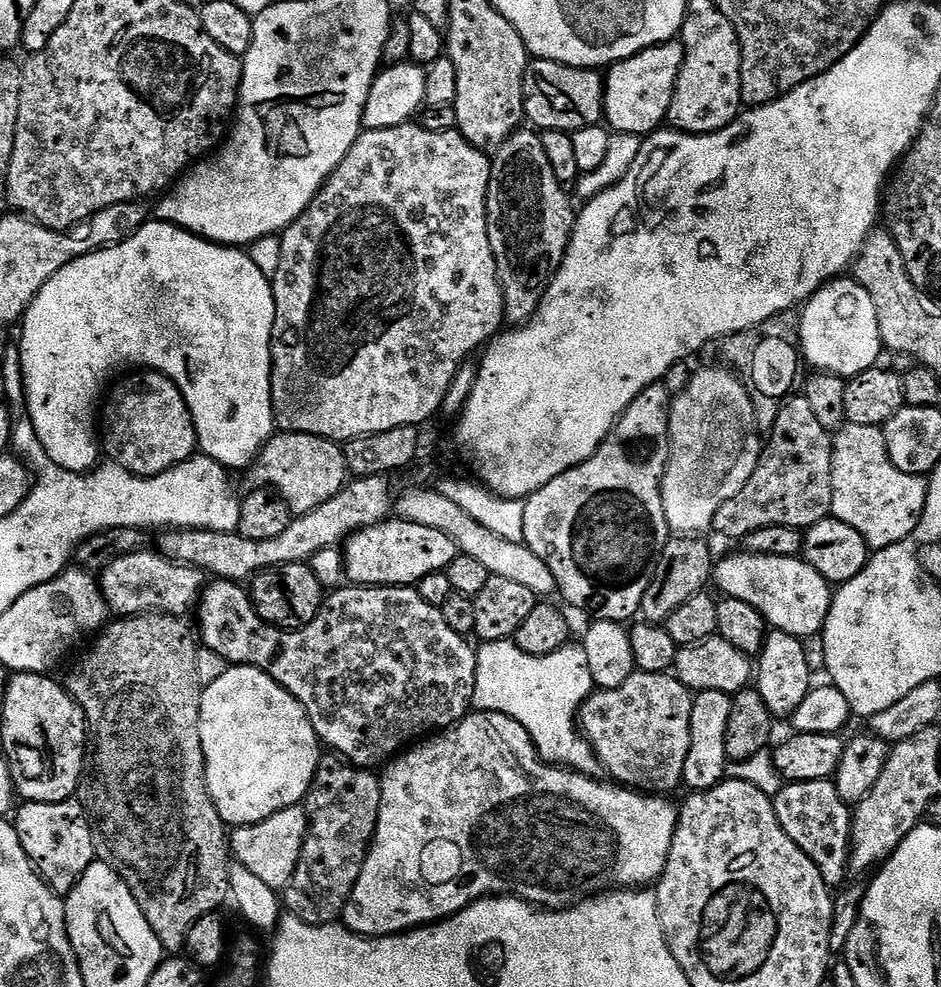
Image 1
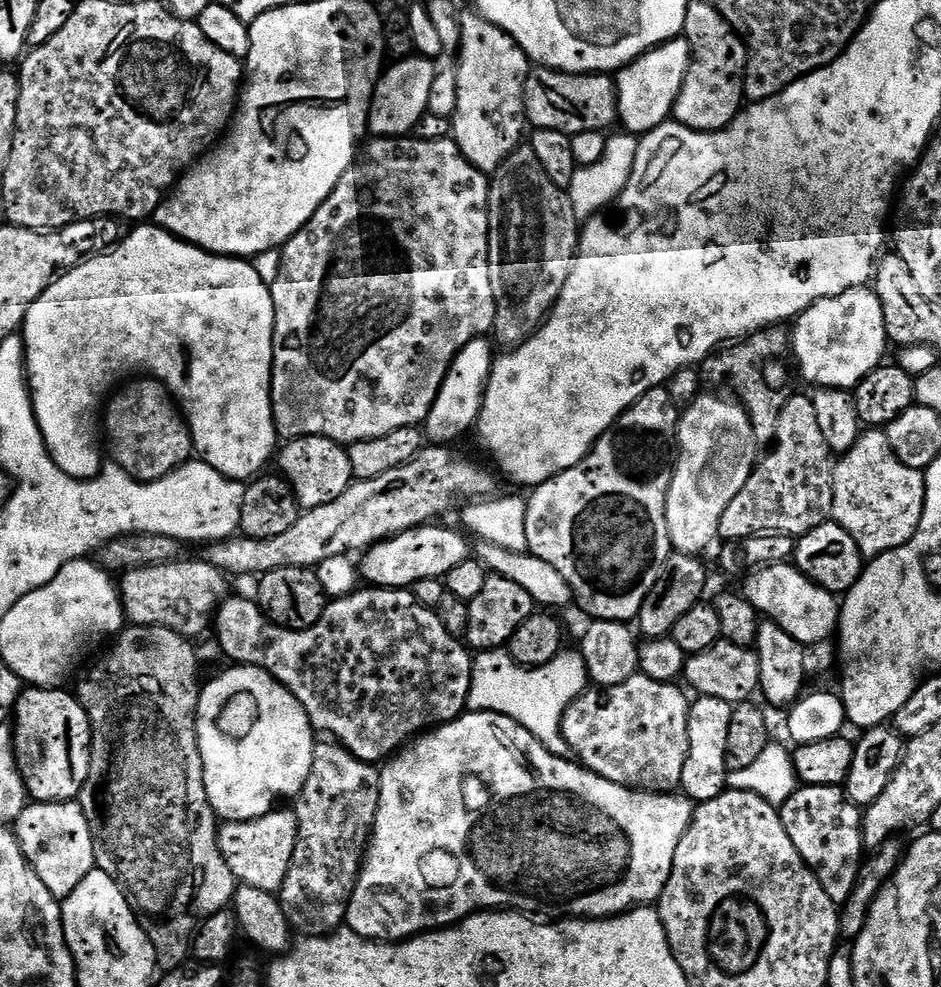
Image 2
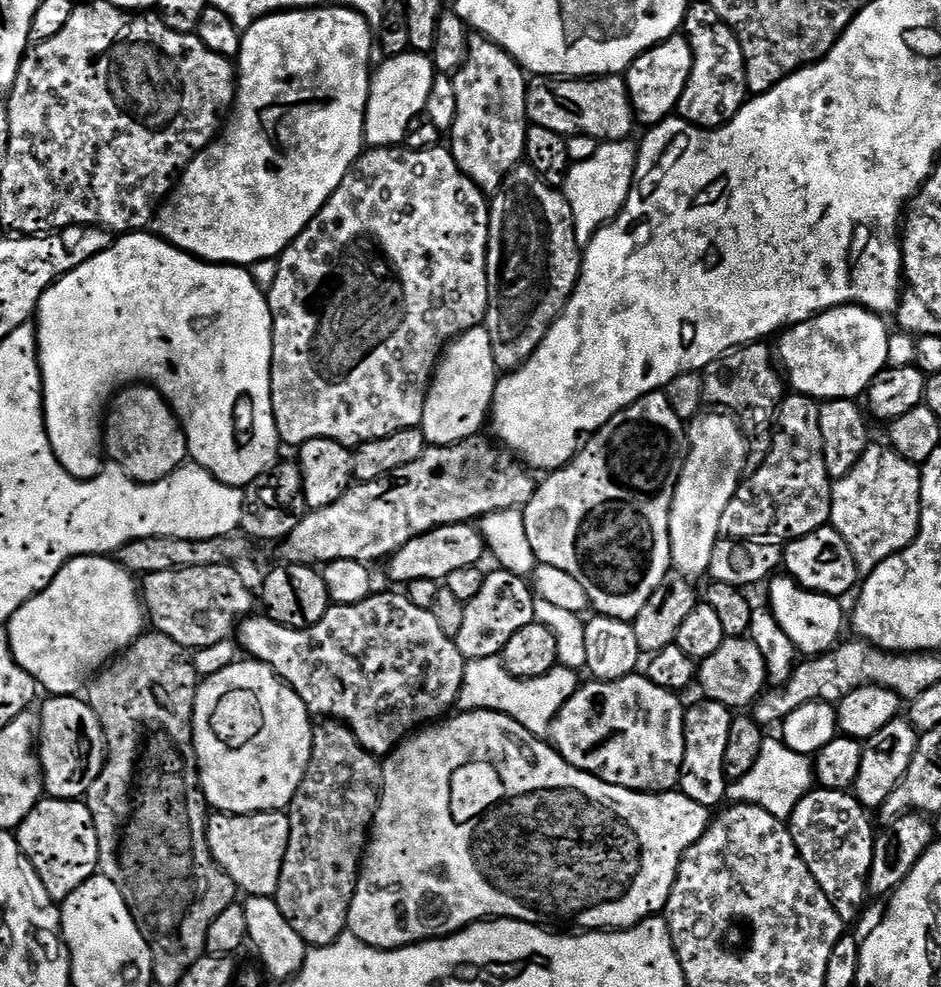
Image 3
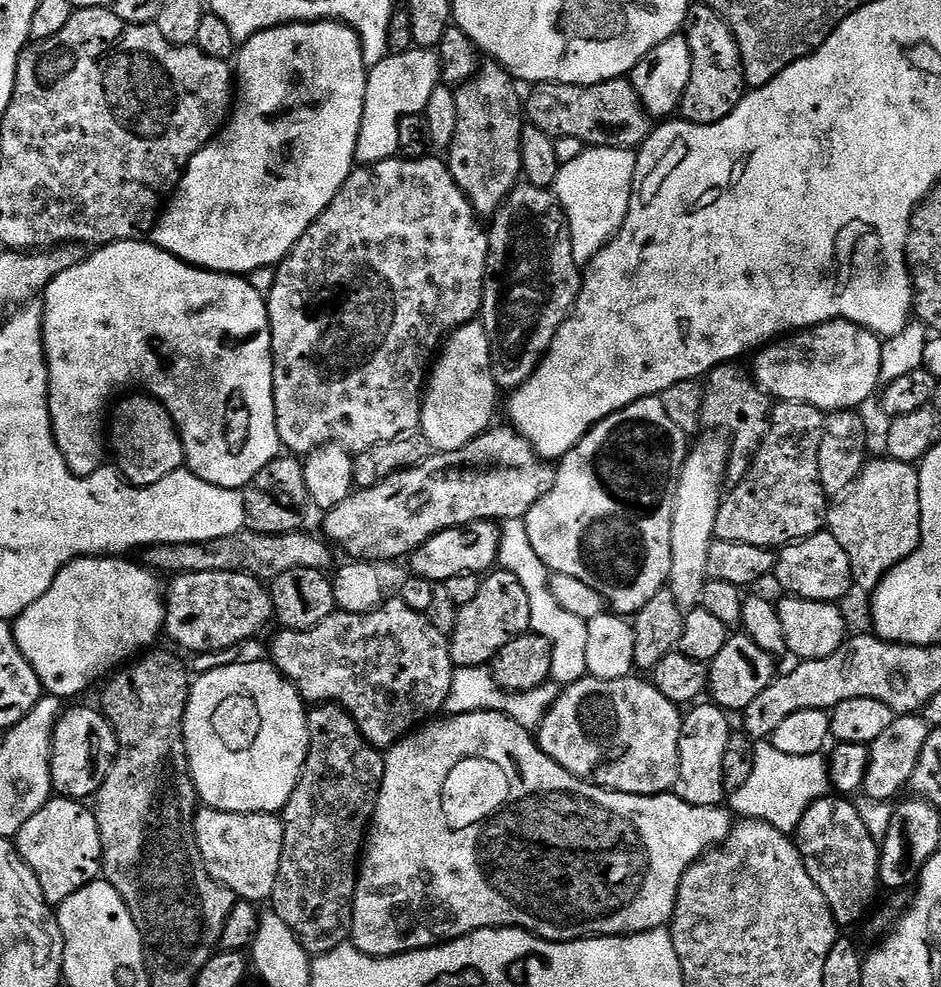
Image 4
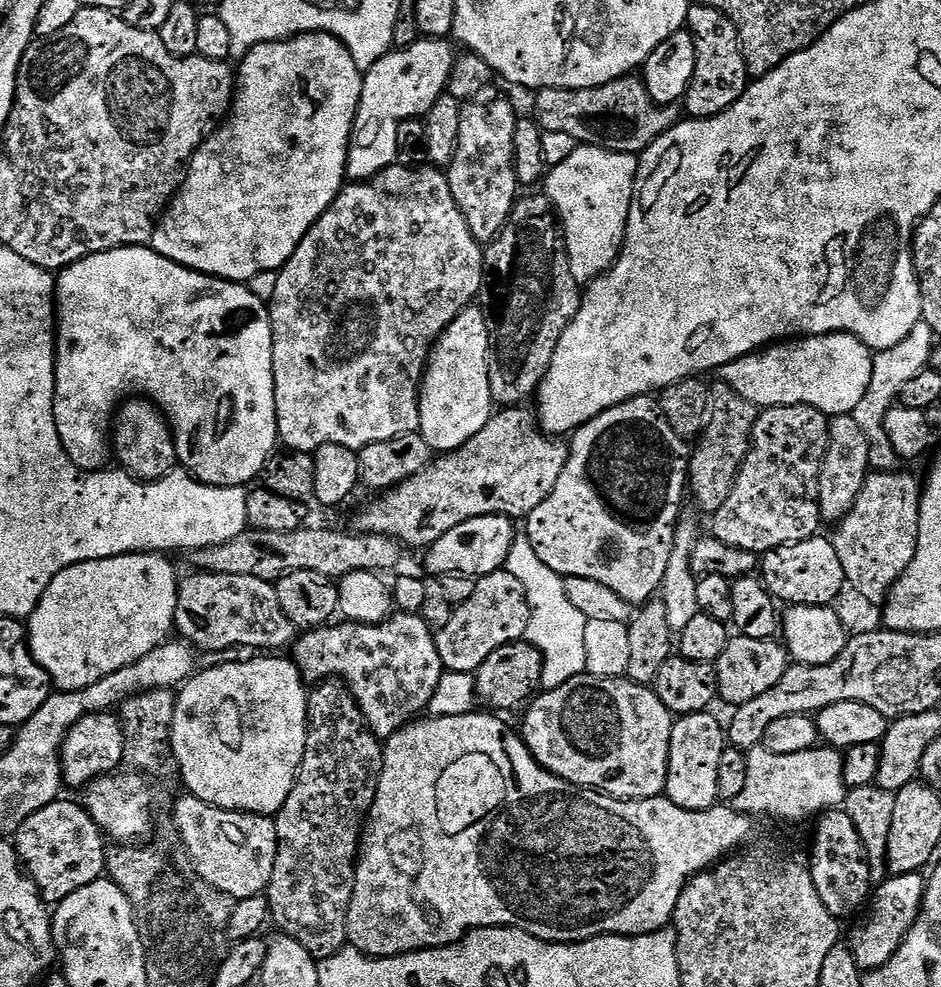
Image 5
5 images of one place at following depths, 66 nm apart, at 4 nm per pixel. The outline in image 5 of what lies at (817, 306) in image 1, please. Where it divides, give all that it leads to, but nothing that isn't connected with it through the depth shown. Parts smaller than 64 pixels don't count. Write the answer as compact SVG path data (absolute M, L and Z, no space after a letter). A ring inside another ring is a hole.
M831 332L825 336L802 336L799 338L789 339L787 342L776 342L771 346L759 351L746 354L742 358L732 360L729 364L723 364L718 370L718 376L723 383L727 384L733 392L738 393L739 396L746 402L756 405L757 409L763 410L765 408L781 408L782 406L810 406L823 412L825 416L831 418L834 416L847 416L852 414L858 402L862 402L863 395L866 394L867 387L870 386L872 374L872 361L874 357L873 349L867 348L865 344L857 338L853 332Z

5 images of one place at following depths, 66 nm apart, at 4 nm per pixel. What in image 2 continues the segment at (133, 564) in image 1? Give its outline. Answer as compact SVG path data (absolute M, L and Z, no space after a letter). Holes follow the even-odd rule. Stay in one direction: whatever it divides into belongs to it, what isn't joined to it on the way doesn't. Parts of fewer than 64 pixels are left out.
M181 558L171 564L155 564L125 572L119 577L118 587L120 598L124 601L125 617L133 625L169 628L180 636L197 638L196 636L202 635L207 628L209 631L217 608L229 595L228 583L230 583L229 577L214 566L210 566L203 558L196 558L196 560Z

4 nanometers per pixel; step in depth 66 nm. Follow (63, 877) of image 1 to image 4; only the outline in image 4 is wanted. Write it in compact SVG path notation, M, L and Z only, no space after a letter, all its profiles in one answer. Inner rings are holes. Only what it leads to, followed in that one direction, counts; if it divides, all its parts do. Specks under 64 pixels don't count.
M53 798L14 837L20 857L36 871L49 904L59 906L101 875L100 863L103 865L106 860L106 840L100 833L102 827L98 816L87 803Z

